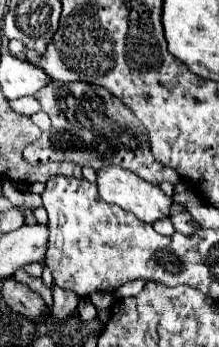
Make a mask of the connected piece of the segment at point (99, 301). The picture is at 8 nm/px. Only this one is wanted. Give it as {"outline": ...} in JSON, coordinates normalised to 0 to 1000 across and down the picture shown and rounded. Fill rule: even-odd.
{"outline":[[[434,844],[434,850],[406,850],[406,862],[443,890],[498,890],[525,867],[507,844]]]}

